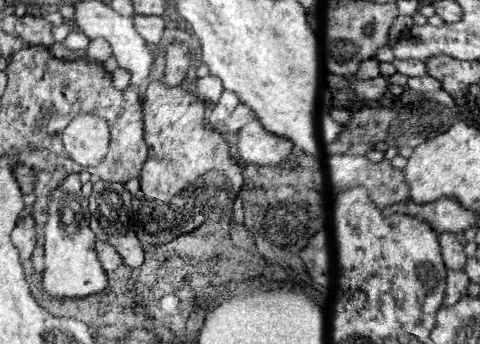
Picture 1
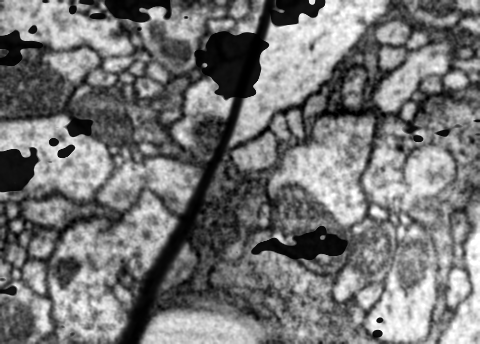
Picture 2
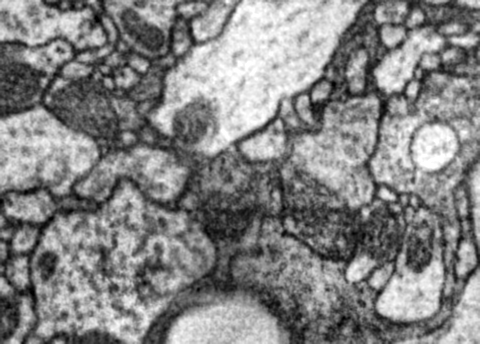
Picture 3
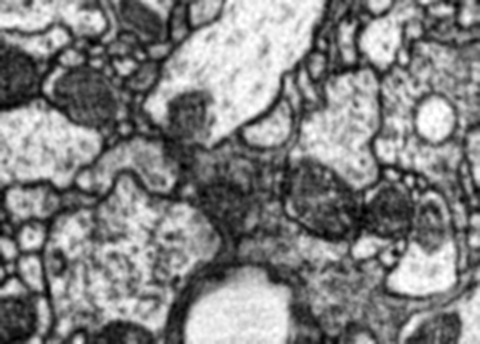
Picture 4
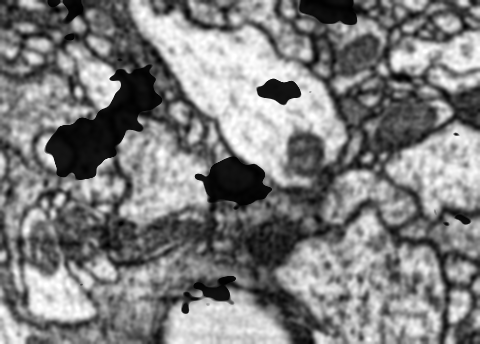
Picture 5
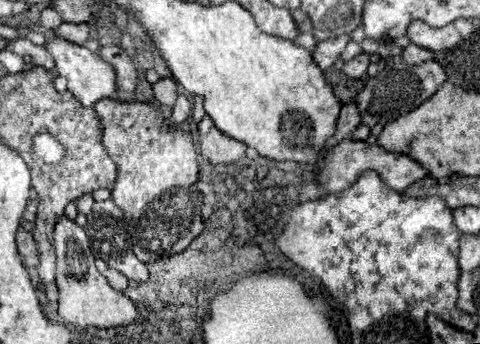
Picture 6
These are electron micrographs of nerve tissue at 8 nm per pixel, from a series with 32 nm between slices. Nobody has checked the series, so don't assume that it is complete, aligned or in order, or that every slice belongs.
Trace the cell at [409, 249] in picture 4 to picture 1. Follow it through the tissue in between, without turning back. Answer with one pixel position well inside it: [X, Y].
[71, 269]

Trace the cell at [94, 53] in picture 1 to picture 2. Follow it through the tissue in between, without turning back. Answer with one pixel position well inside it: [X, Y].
[433, 86]

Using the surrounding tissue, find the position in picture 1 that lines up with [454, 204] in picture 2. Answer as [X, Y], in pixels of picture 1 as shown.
[37, 158]

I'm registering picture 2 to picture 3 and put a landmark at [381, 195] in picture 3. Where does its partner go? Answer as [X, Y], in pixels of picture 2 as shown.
[372, 215]

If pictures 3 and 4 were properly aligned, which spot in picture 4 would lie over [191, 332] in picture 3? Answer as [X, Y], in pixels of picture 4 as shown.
[208, 311]

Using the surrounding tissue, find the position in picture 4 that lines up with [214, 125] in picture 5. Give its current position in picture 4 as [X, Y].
[286, 80]

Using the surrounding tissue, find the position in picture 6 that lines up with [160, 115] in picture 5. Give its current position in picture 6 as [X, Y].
[144, 96]

